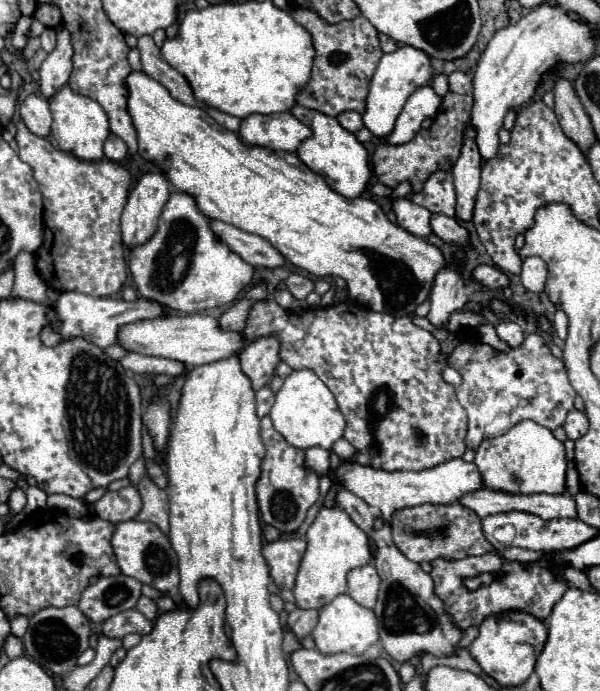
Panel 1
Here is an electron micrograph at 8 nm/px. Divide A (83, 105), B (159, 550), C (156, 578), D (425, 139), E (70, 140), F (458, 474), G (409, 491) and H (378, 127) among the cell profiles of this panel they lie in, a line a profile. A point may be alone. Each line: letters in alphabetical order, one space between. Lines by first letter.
A E
B C
D
F G
H

